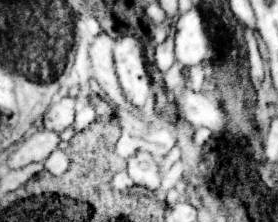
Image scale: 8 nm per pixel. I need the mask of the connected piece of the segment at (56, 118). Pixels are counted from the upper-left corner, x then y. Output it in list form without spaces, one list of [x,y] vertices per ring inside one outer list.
[[[64,99],[58,103],[52,103],[44,115],[44,127],[56,133],[62,133],[66,127],[74,123],[74,105],[72,99]]]

